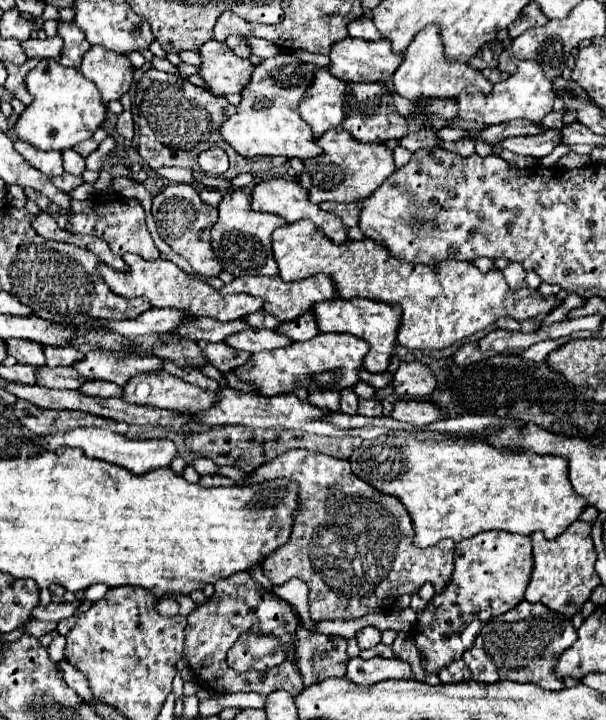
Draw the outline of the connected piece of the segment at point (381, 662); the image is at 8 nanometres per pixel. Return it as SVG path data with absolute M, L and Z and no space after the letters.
M380 656L370 658L370 660L350 658L346 678L352 680L354 684L370 686L370 684L390 680L390 678L410 680L414 678L414 672L412 672L410 662L400 660L400 658L380 658Z

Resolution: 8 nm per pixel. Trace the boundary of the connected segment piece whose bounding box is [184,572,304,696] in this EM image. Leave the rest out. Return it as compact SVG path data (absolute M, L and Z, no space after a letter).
M248 572L232 574L230 578L222 578L214 584L214 594L204 604L196 606L188 614L188 626L186 626L186 640L184 640L184 656L188 658L188 664L192 672L196 674L196 682L212 692L218 694L230 694L230 692L258 692L258 694L270 694L274 690L286 690L292 696L302 692L304 684L300 678L298 668L288 660L270 672L262 674L238 674L226 664L226 652L228 648L238 640L238 636L246 630L254 630L256 634L274 634L282 638L282 642L292 642L294 630L298 626L298 620L290 608L288 602L278 598L276 594L264 590L260 584L256 584Z

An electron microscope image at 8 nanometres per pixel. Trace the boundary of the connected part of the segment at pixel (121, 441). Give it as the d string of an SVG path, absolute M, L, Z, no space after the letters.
M76 428L70 430L66 434L52 434L52 436L44 436L42 440L38 440L38 444L46 446L48 450L56 450L56 448L82 448L88 456L92 458L100 458L104 462L110 464L118 464L134 474L146 474L150 470L158 470L158 468L166 468L170 466L170 462L178 456L178 450L174 448L172 440L128 440L116 432L110 432L106 428Z

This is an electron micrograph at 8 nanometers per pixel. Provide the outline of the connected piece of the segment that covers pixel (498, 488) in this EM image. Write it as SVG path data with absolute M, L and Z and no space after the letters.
M382 436L374 440L374 446L362 446L348 458L352 472L380 490L382 494L396 496L408 510L414 524L414 546L428 548L442 538L460 542L472 538L484 530L504 530L528 536L532 532L544 532L548 540L560 536L580 512L586 502L574 494L568 480L568 462L562 456L540 456L534 452L500 452L482 440L418 440L412 436Z

